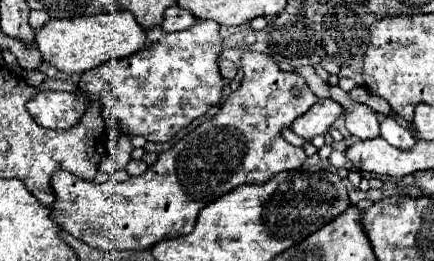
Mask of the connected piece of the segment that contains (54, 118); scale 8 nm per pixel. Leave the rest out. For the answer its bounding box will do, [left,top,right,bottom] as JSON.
[28,91,86,130]

